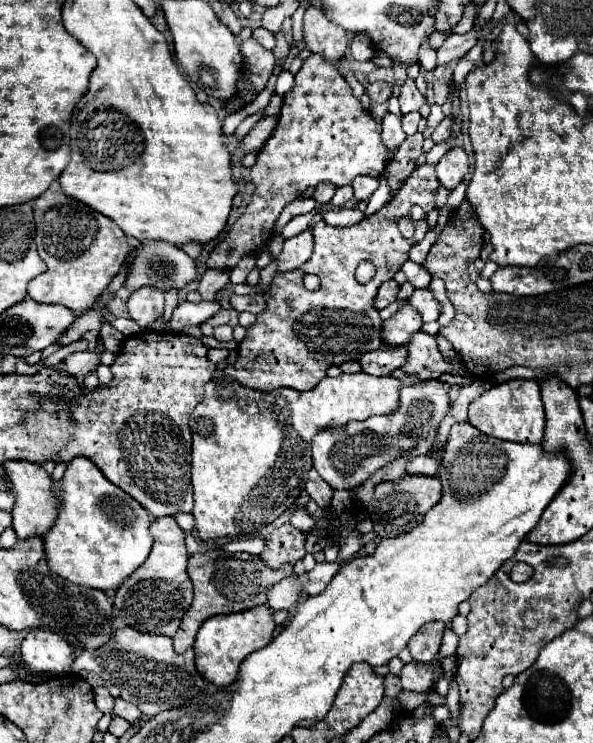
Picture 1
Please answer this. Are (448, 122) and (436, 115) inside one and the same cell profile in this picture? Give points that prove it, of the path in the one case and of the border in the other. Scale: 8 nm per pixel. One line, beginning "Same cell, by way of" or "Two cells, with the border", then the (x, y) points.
Two cells, with the border (431, 137), (432, 132), (434, 132), (434, 130), (438, 127), (438, 124), (440, 124), (440, 122), (442, 122), (442, 120), (445, 117)

